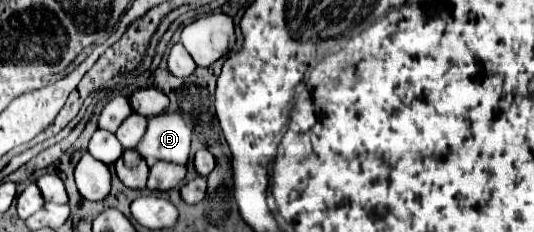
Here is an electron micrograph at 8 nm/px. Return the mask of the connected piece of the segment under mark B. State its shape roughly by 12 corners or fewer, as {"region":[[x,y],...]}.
{"region":[[168,108],[148,118],[136,150],[148,162],[186,164],[192,132]]}

